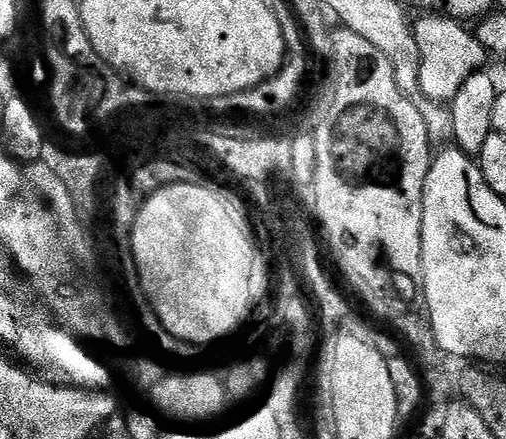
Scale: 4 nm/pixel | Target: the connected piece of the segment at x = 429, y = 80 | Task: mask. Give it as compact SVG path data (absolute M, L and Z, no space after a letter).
M423 16L420 18L423 19L420 22L416 21L413 26L419 49L419 89L424 97L443 104L453 96L457 96L461 84L465 84L465 80L469 80L471 74L482 71L486 67L483 65L486 64L487 58L489 59L489 52L479 43L478 37L472 31L470 34L463 27L466 25L462 21L442 16Z

